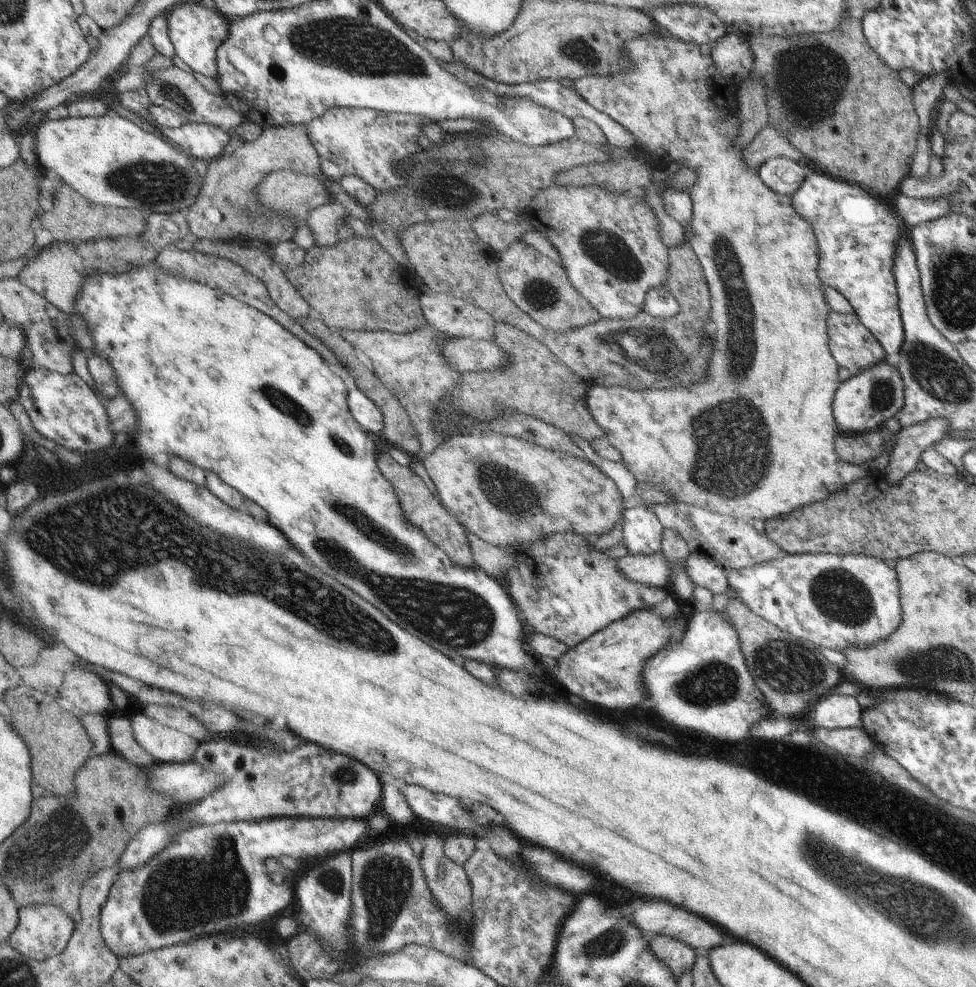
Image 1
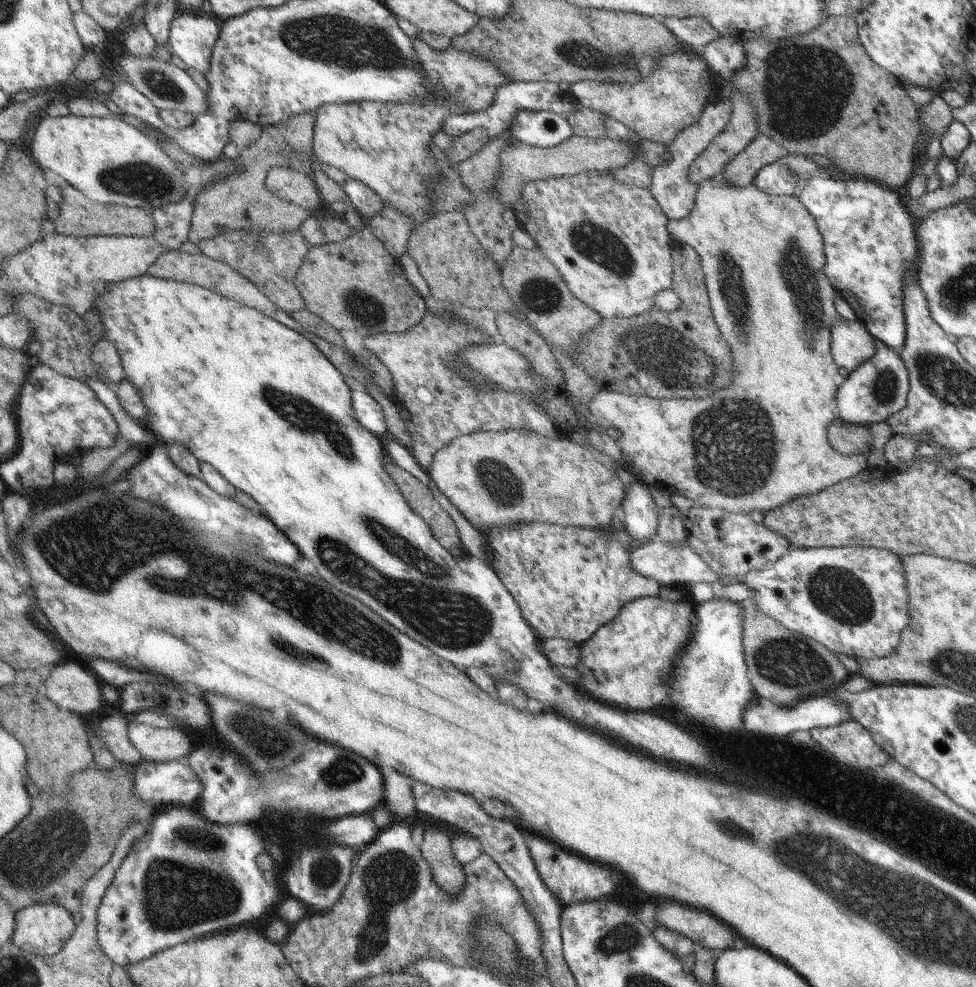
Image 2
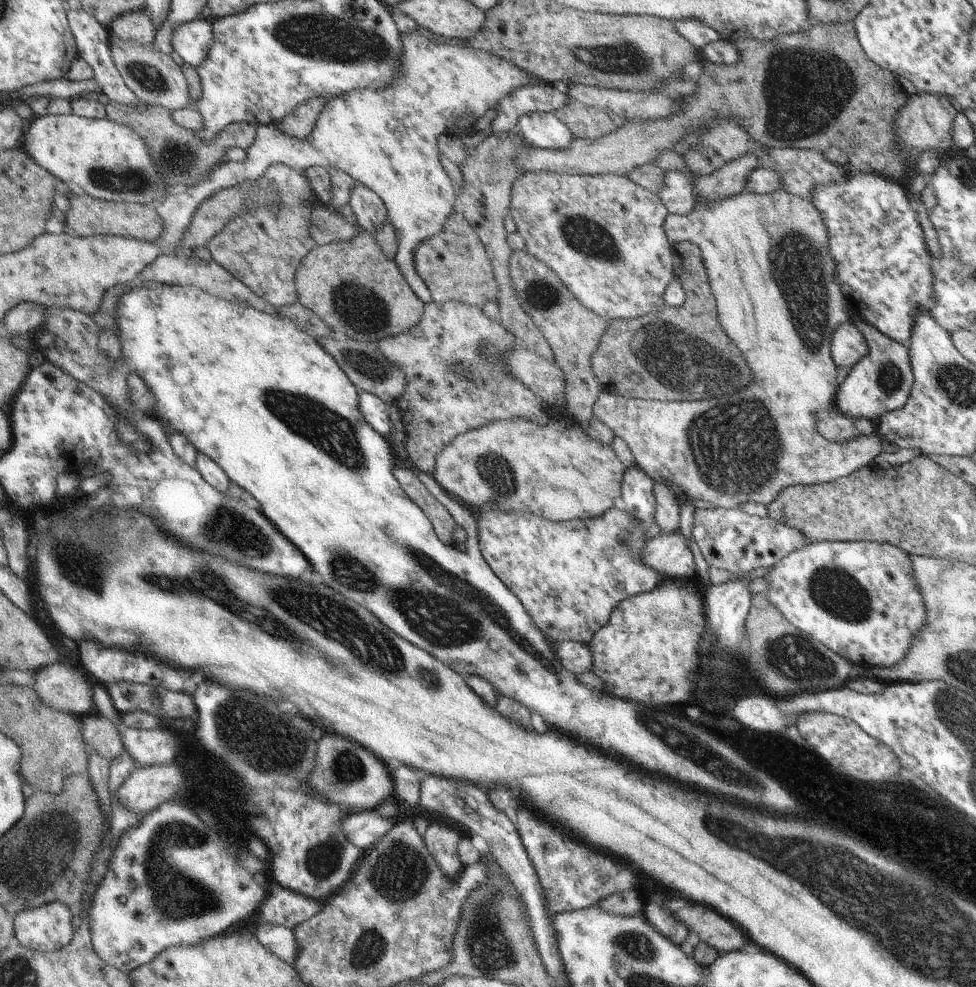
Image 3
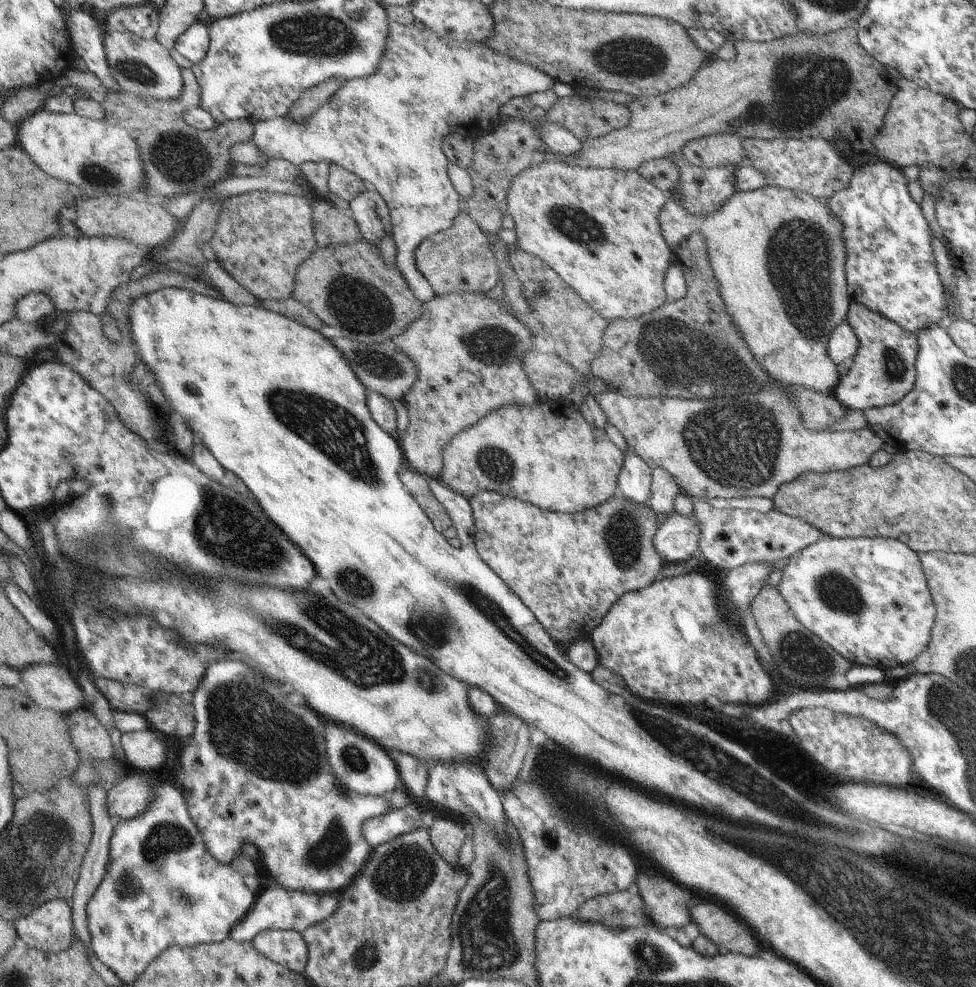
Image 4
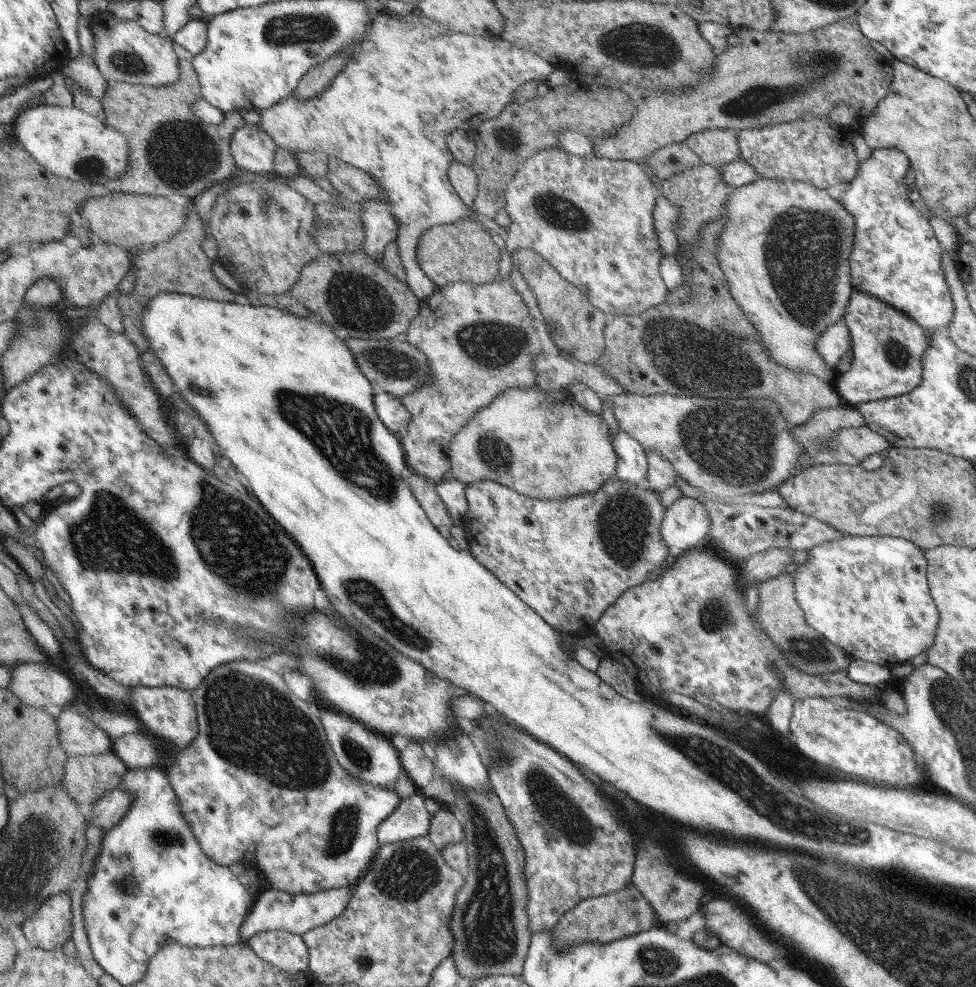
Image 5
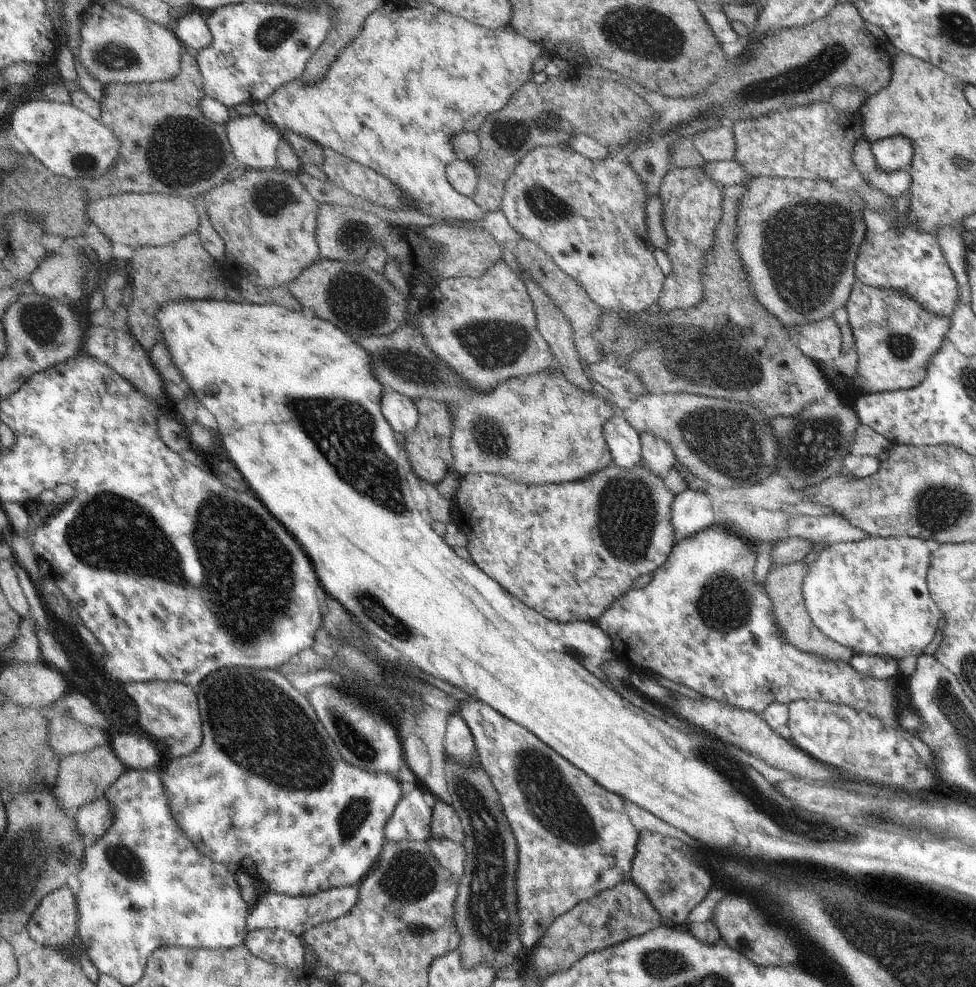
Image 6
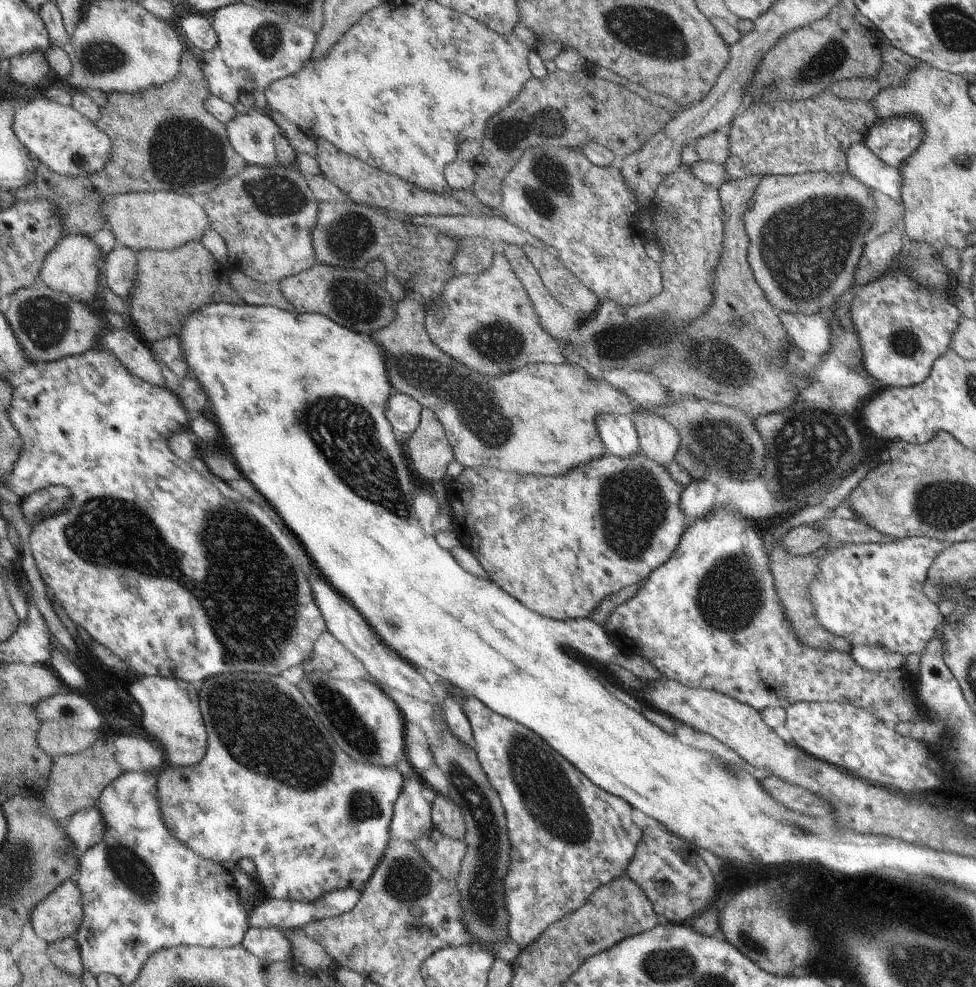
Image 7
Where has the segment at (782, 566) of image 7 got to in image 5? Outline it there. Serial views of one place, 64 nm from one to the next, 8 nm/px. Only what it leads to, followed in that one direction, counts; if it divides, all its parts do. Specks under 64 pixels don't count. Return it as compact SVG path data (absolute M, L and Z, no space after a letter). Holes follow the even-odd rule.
M783 572L764 580L758 586L759 600L756 604L756 614L760 623L764 625L766 635L777 644L790 665L796 666L804 673L827 675L833 674L835 671L847 670L851 664L851 658L809 626L797 602L793 584L794 574Z

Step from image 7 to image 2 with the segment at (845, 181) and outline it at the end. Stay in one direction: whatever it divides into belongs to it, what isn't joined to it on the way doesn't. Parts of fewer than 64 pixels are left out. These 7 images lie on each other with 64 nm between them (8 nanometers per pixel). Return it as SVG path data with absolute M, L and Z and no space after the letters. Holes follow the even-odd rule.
M722 172L707 176L706 180L697 185L695 206L687 216L679 219L669 219L665 225L665 231L671 236L673 243L685 243L692 246L698 254L704 283L708 292L710 309L713 320L730 346L732 356L732 384L727 388L715 391L705 399L657 399L646 397L636 392L622 394L601 388L592 398L591 412L595 418L595 424L610 431L616 440L620 450L627 454L625 469L639 481L653 486L656 482L667 485L669 488L677 488L677 492L692 498L693 504L710 509L723 509L725 512L737 512L749 514L750 510L759 510L763 513L771 511L775 507L783 507L785 503L800 498L801 495L812 495L814 492L824 490L845 479L851 479L867 468L866 462L871 447L867 446L861 452L849 454L838 453L829 444L827 426L835 417L835 400L837 384L833 376L837 374L838 365L832 359L831 353L831 328L837 319L841 319L836 311L837 292L829 284L828 277L824 273L824 241L817 228L815 217L801 204L797 194L793 195L769 195L761 192L755 185L749 183L746 187L729 185L724 180Z

